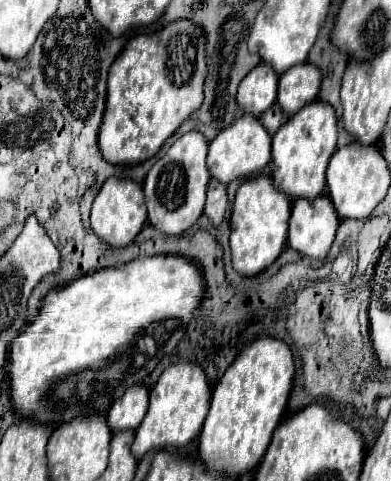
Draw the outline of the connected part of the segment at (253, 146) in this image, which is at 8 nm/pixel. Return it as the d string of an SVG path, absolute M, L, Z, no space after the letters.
M243 114L235 124L227 126L217 134L217 138L209 144L207 154L207 168L211 178L219 180L221 184L229 184L235 178L247 178L261 172L271 160L271 136L259 124L259 120L251 114Z

